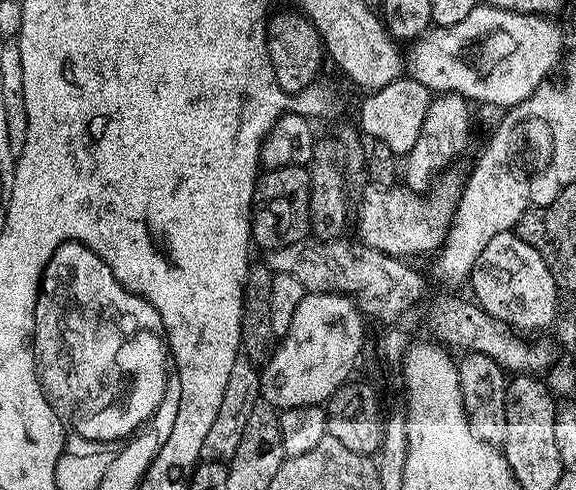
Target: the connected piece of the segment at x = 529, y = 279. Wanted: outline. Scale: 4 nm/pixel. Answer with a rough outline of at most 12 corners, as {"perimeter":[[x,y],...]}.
{"perimeter":[[494,234],[470,277],[480,309],[520,334],[556,320],[546,262]]}

